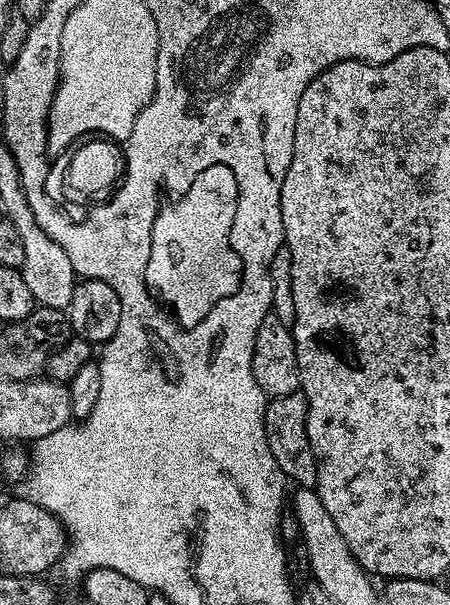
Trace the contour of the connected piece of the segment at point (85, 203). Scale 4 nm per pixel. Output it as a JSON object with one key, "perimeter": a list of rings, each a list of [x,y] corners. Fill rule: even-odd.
{"perimeter":[[[85,133],[70,151],[60,153],[54,161],[44,161],[44,172],[38,174],[40,180],[40,197],[48,199],[46,205],[50,205],[52,195],[52,208],[48,211],[52,215],[60,215],[68,226],[87,218],[93,219],[96,211],[104,211],[104,207],[112,207],[122,194],[122,188],[129,177],[128,169],[133,162],[133,147],[114,147],[114,141],[94,141],[92,133]]]}

